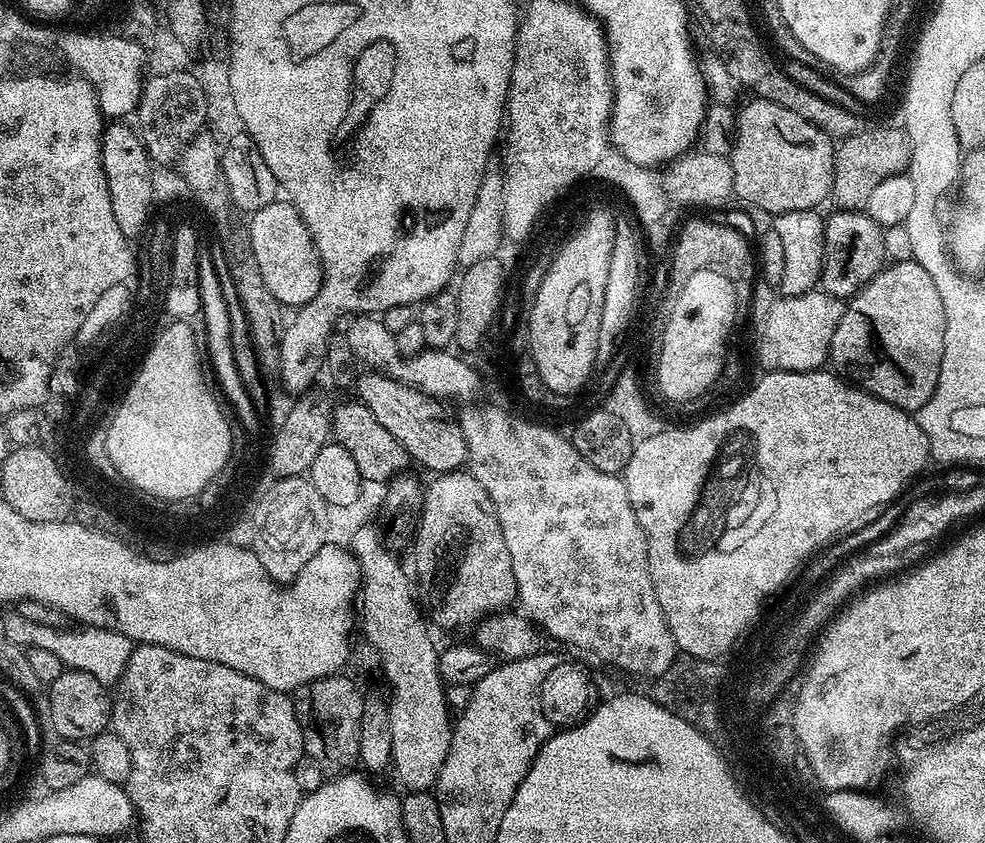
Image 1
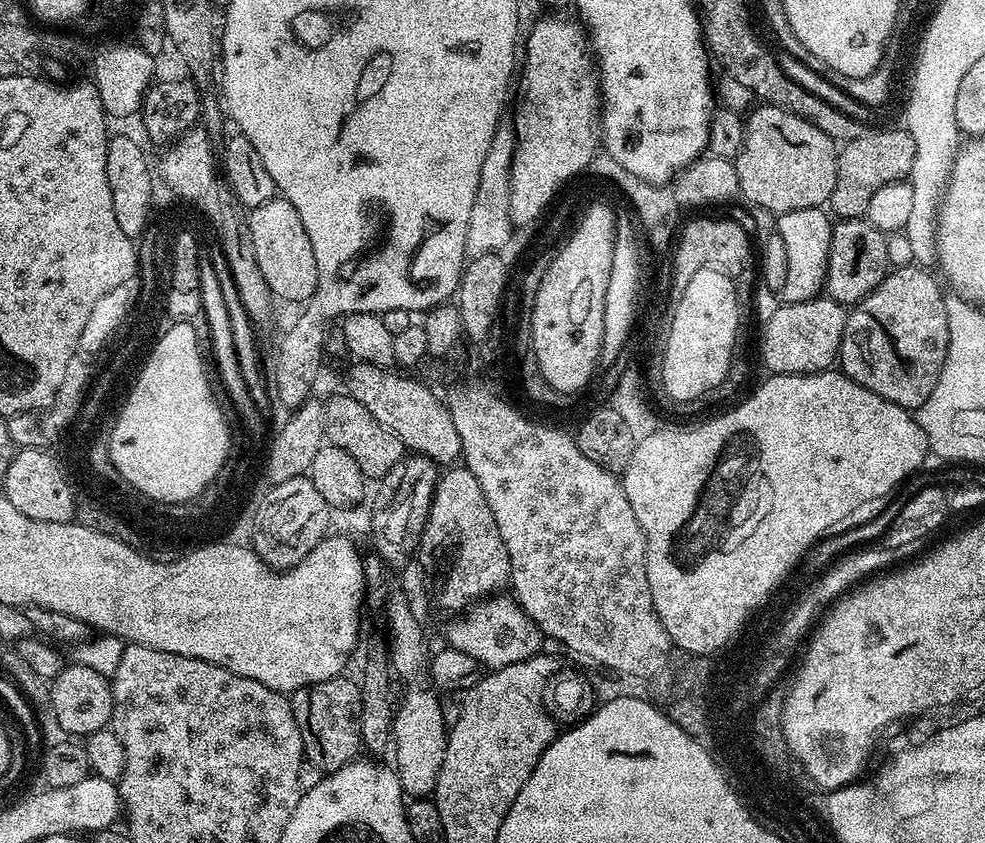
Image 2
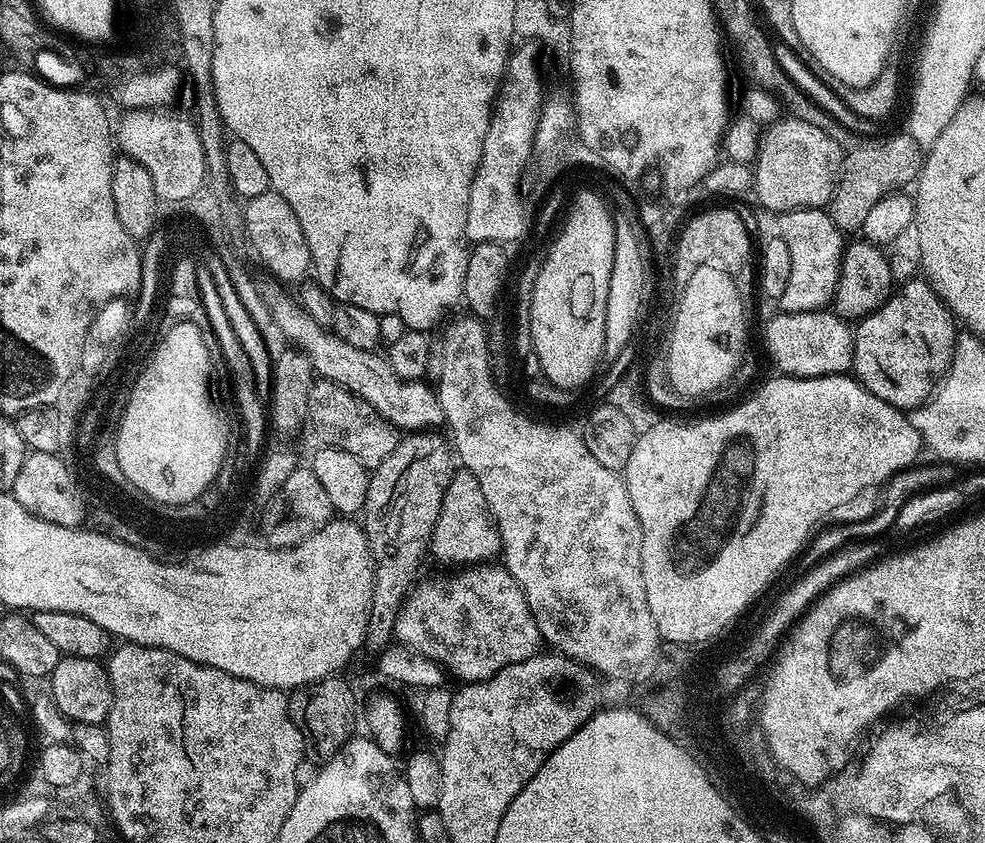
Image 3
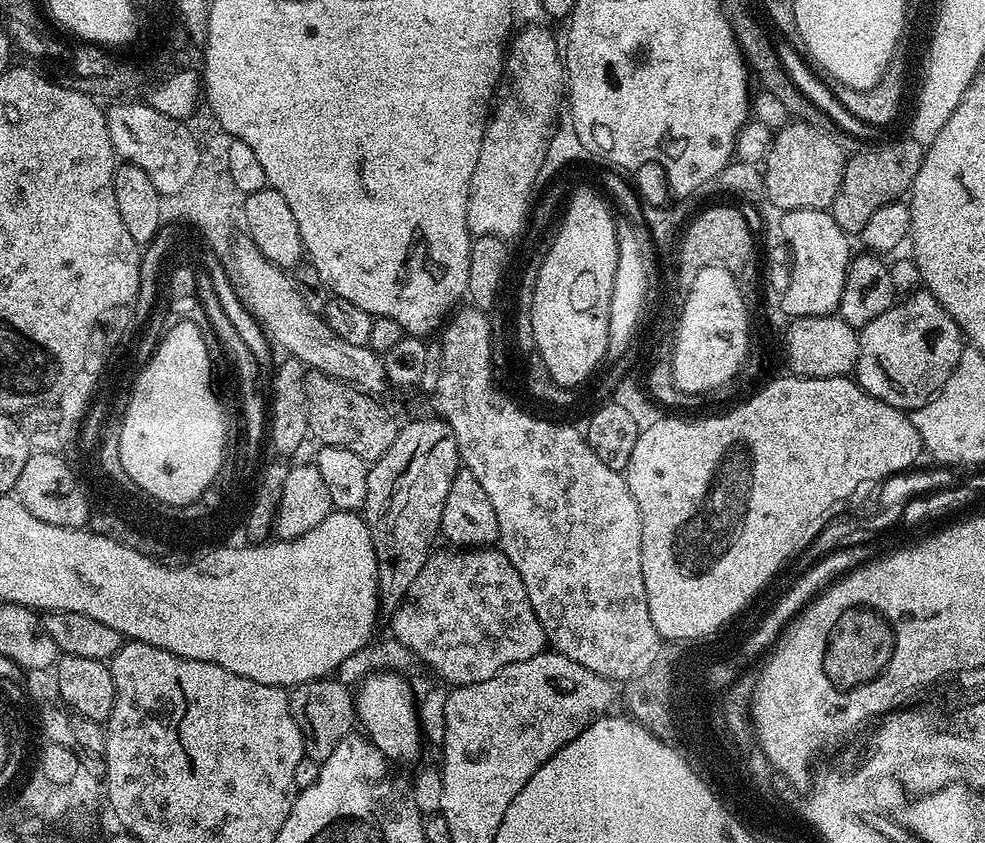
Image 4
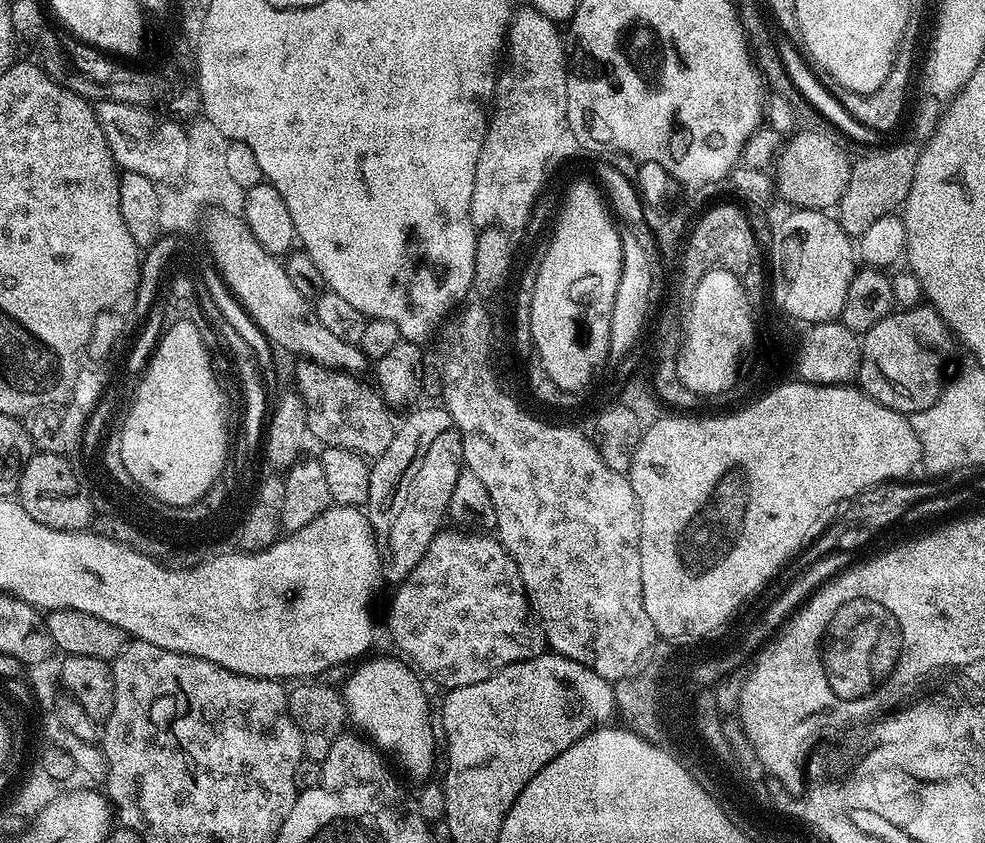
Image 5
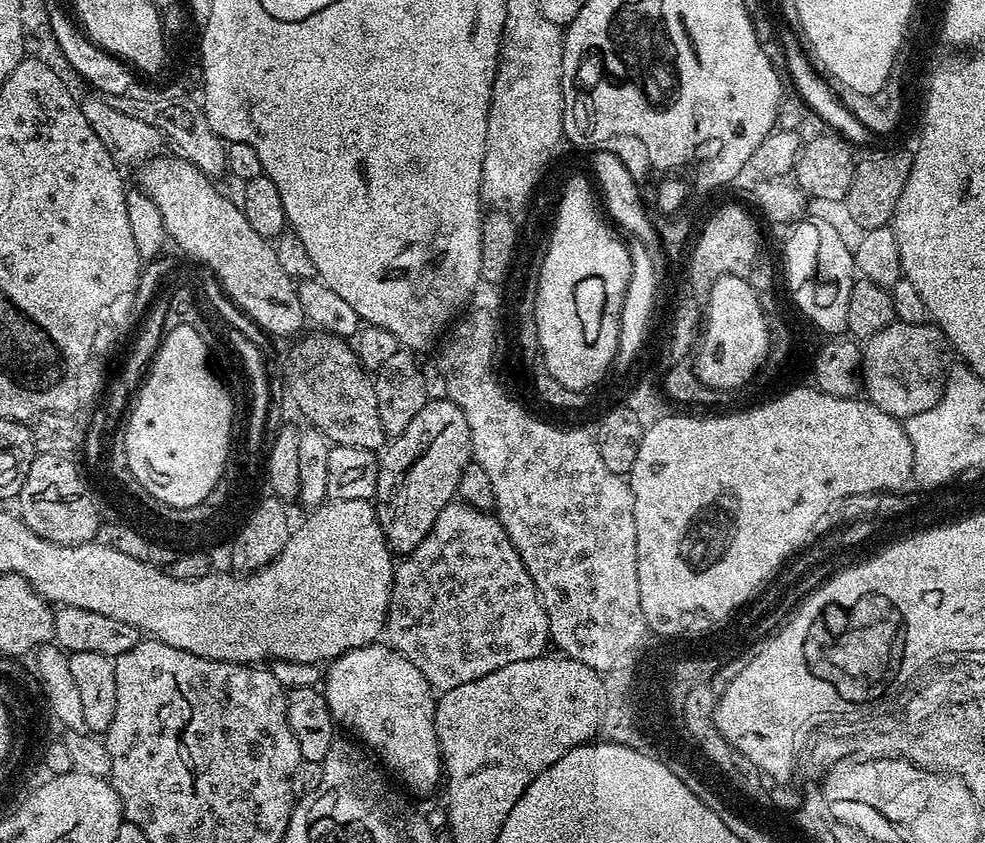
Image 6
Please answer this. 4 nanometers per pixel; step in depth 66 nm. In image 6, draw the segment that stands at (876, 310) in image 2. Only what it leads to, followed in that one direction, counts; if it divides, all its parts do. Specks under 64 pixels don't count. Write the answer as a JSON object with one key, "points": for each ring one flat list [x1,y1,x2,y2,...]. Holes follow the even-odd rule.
{"points":[[896,320,863,345,862,388,874,406,903,422,914,414,922,414,922,410,935,408,953,363,952,345,935,324]]}

